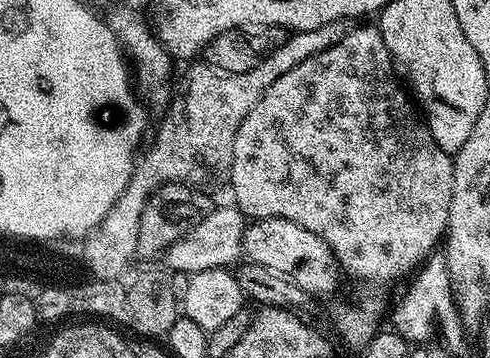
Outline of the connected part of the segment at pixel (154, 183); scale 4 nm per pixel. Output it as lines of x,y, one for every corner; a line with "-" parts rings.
340,18
331,24
322,24
319,28
290,33
285,42
279,44
279,48
275,48
275,52
267,55
262,62
255,64
255,68
251,68
251,72
222,74
220,70
216,70
214,66
210,66
204,60
197,60
186,65
181,83
178,86
176,83
175,93
170,97
169,106
160,115
161,127
158,128
157,135
154,136
153,143
149,146
149,151
146,154
144,151
134,161
133,175
127,188
119,196
119,200
115,200
115,204
111,204
111,211
104,217
105,226
101,230
97,230
97,234
89,241
87,256
91,258
94,276
111,279
130,269
131,260
135,260
137,256
141,214
143,214
149,197
161,185
184,184
194,188
205,188
208,187
208,182
217,182
220,178
221,181
228,179
233,159
233,145
235,144
235,136
239,132
239,124
243,124
243,120
247,120
251,108
255,108
255,104
259,104
263,92
267,92
267,88
271,88
271,84
275,84
275,80
279,80
279,76
283,76
283,72
291,72
291,68
295,68
295,64
303,64
303,60
311,60
311,56
339,44
339,40
343,40
343,36
347,36
350,29
350,23
346,19

